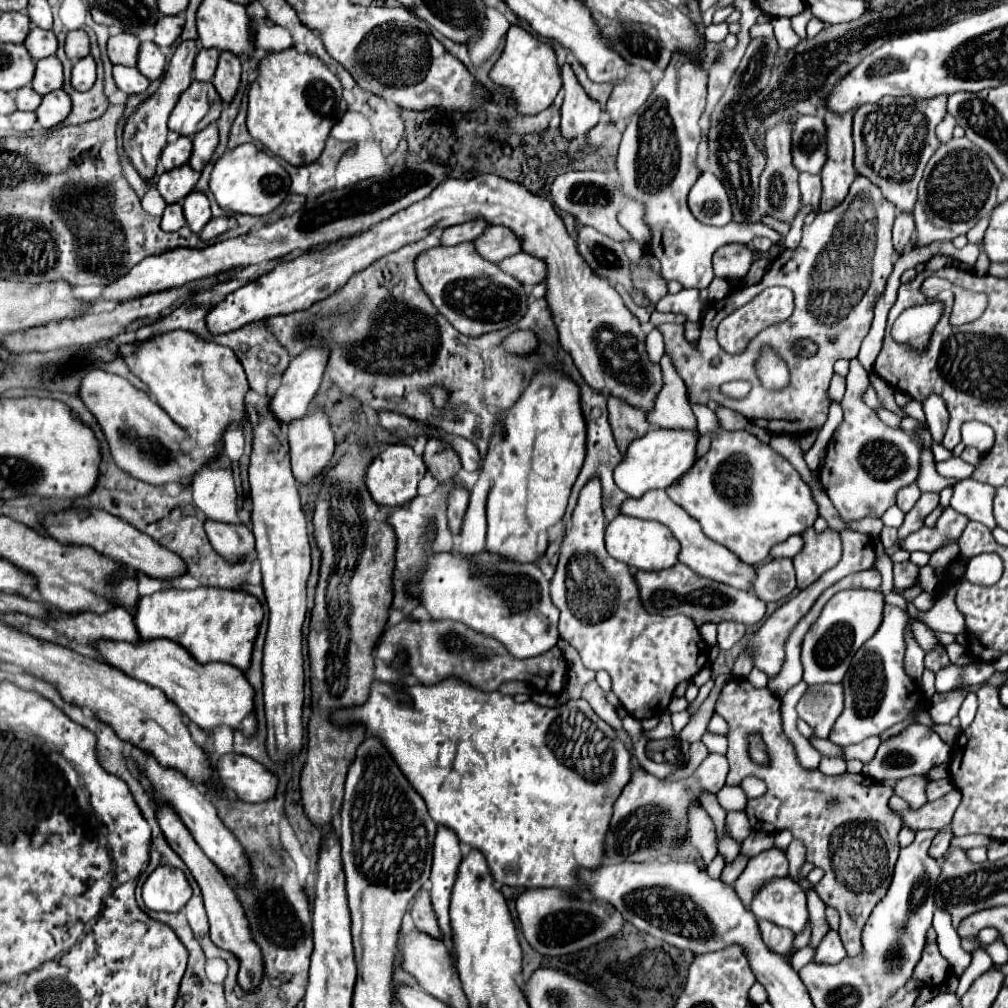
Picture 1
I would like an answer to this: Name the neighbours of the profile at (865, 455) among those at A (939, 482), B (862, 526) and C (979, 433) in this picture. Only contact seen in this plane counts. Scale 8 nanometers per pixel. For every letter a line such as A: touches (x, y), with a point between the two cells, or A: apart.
A: touches (920, 464)
B: touches (863, 517)
C: apart

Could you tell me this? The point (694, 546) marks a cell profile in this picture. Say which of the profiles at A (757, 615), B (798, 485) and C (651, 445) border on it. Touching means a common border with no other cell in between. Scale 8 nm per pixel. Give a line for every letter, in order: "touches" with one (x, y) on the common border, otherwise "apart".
A: touches (712, 578)
B: touches (703, 530)
C: touches (646, 492)

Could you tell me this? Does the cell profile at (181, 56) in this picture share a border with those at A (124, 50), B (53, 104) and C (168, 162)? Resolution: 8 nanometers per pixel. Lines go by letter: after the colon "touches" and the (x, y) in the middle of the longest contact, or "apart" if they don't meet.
A: apart
B: apart
C: touches (160, 154)

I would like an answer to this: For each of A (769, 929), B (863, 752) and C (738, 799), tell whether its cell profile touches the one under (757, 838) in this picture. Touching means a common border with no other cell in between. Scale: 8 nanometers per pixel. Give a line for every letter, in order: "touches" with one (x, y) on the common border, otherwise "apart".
A: apart
B: apart
C: apart

